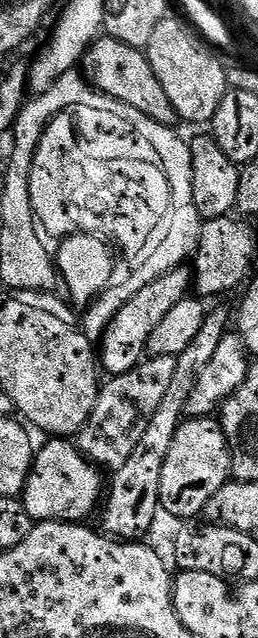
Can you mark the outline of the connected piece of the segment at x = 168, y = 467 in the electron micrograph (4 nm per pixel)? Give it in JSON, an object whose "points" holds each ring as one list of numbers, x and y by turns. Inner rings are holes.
{"points":[[185,418,174,433,174,441,170,441,170,449,162,465,161,508,176,514,181,521,188,521,195,515,202,514,204,506,208,502,209,506,217,493,233,478,232,457,233,452,224,436,224,428,215,418]]}

